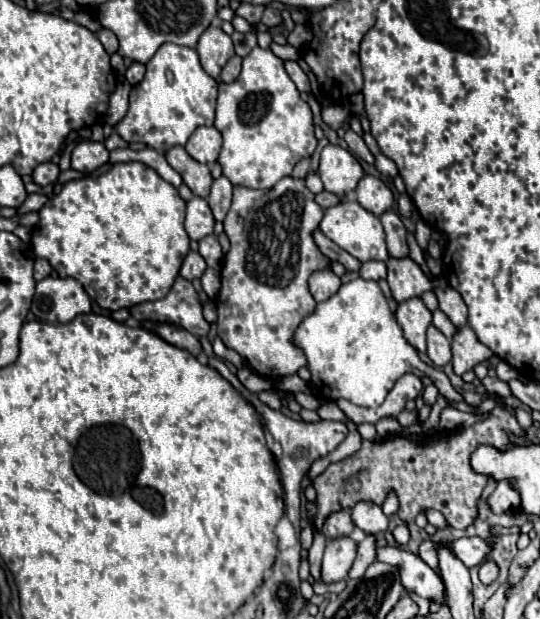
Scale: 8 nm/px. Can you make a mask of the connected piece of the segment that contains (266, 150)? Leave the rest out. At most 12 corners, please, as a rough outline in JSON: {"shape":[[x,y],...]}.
{"shape":[[254,47],[220,83],[218,163],[270,189],[316,149],[284,61]]}

